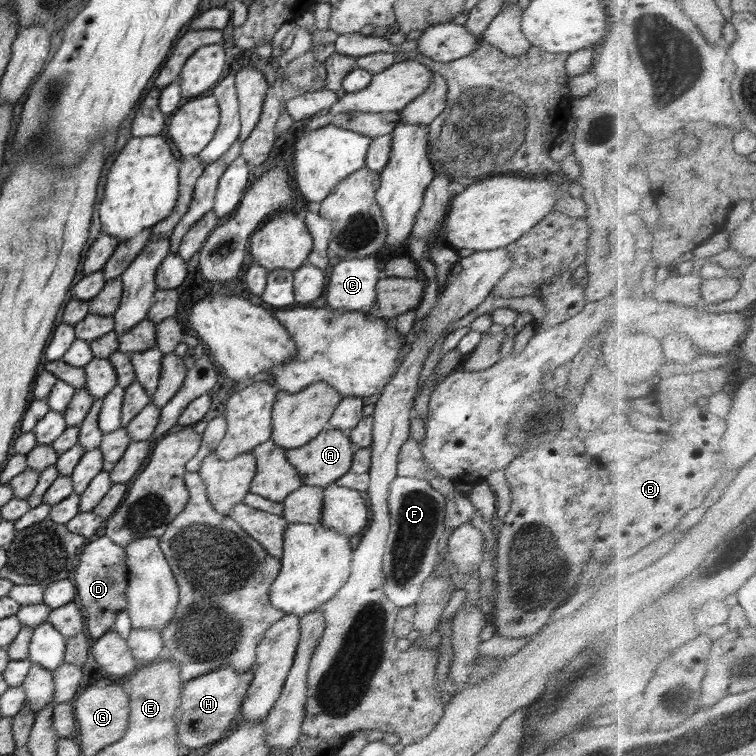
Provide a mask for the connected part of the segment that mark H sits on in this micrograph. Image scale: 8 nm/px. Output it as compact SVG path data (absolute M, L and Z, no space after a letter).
M230 666L186 681L181 692L181 703L174 715L179 744L186 752L188 748L202 748L222 741L240 721L241 704L253 680L253 672L239 673Z

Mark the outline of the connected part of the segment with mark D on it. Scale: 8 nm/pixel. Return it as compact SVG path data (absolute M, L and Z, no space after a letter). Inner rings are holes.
M106 535L87 542L79 554L77 567L73 571L72 581L77 590L77 603L86 612L88 634L93 640L100 639L106 632L113 630L116 616L126 611L125 590L128 586L128 567L125 547L116 544Z

